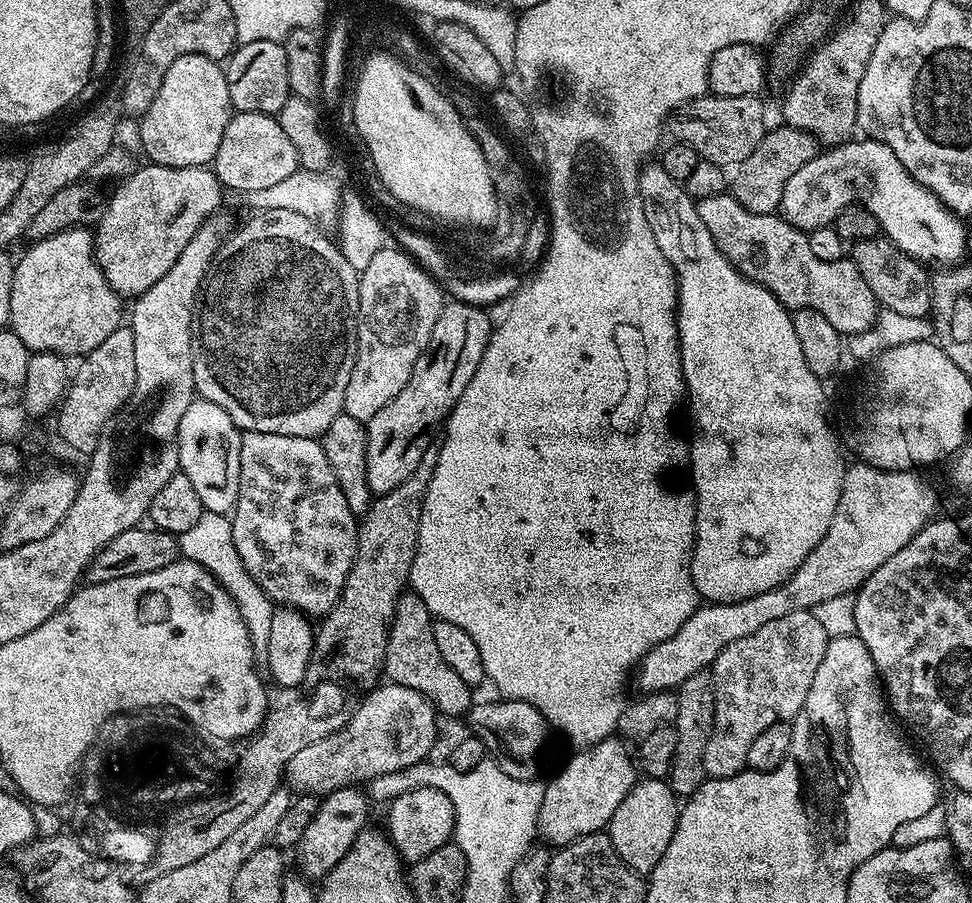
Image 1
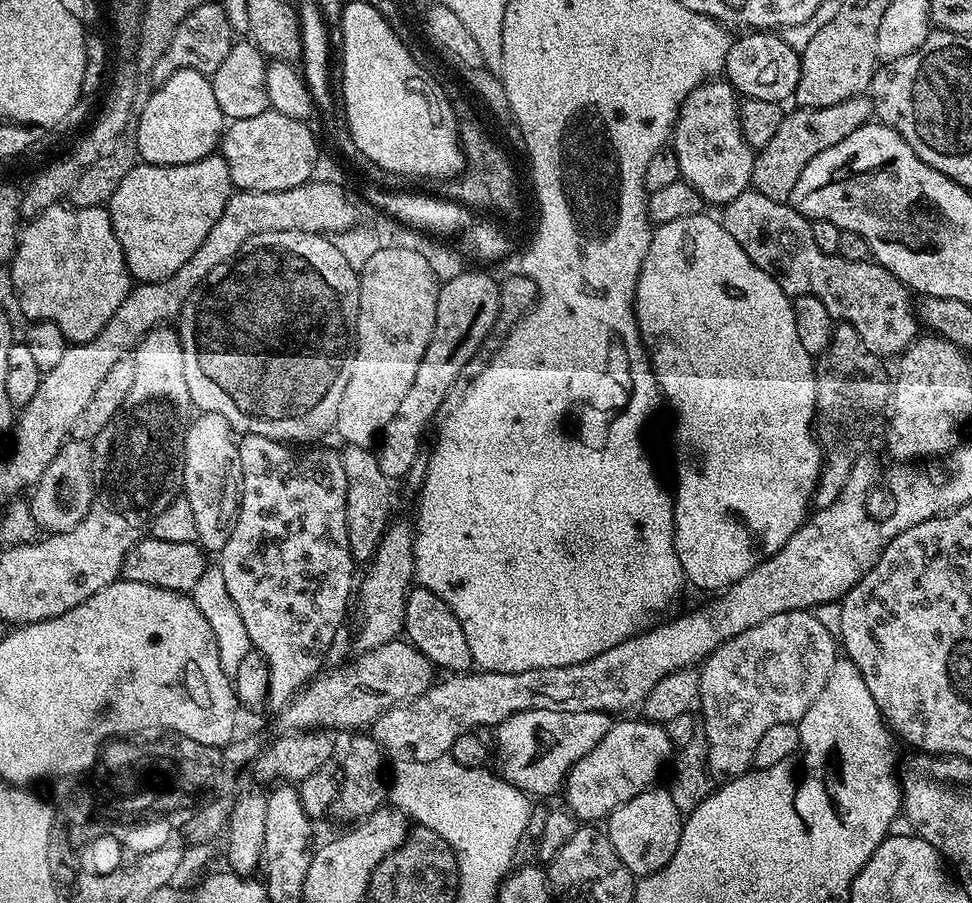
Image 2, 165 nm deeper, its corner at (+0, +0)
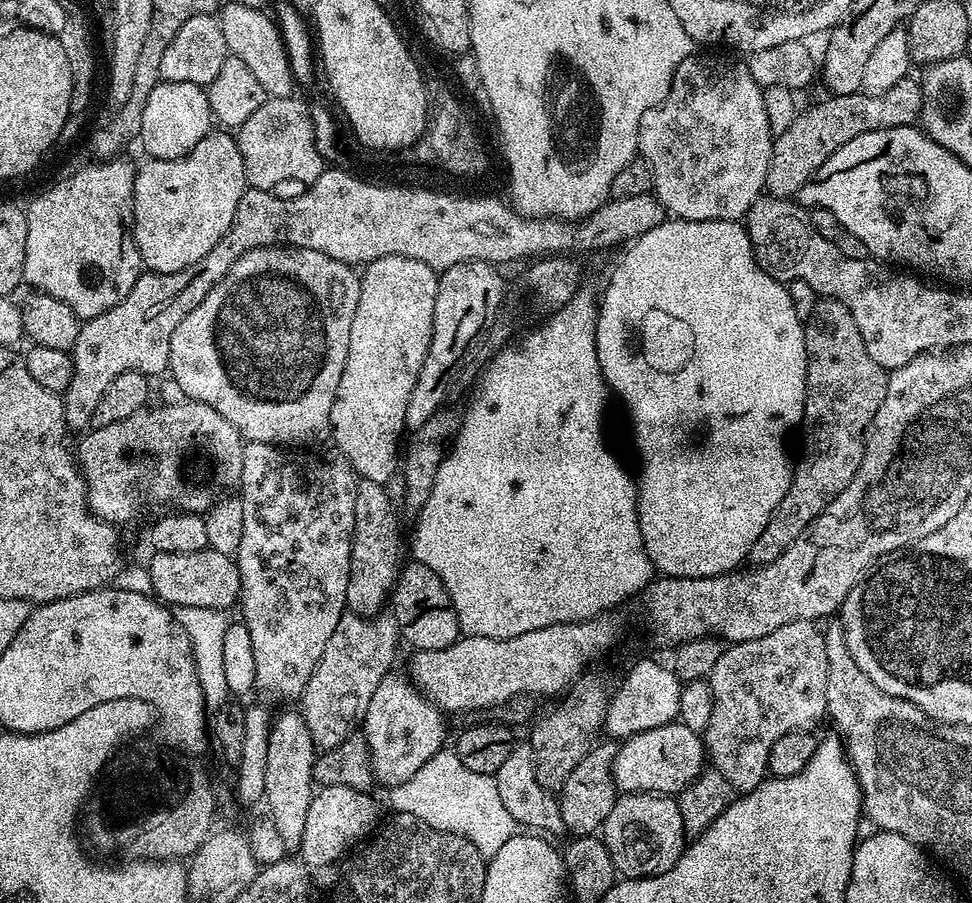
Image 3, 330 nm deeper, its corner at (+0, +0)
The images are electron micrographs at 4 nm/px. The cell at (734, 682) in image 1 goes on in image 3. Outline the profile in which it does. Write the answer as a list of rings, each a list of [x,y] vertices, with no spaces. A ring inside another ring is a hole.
[[[810,620],[790,622],[786,626],[778,626],[778,630],[774,630],[774,634],[766,634],[766,638],[754,638],[750,642],[725,647],[722,658],[718,658],[718,663],[707,678],[714,694],[714,714],[710,714],[710,726],[706,726],[702,739],[711,767],[722,774],[722,778],[726,778],[737,793],[754,790],[769,775],[770,749],[778,738],[782,738],[782,734],[790,734],[794,730],[813,731],[817,727],[815,724],[825,719],[828,711],[827,669],[823,631]]]

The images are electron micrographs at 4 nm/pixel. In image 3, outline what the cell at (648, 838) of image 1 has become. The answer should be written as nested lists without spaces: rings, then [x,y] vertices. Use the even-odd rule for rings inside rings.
[[[654,792],[617,795],[614,810],[610,810],[604,823],[602,839],[621,877],[645,880],[647,876],[657,876],[670,870],[686,847],[679,799]]]

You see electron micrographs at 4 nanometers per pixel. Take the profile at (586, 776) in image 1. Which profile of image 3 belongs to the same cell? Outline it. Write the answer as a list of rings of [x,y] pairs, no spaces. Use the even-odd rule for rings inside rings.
[[[673,722],[654,726],[652,730],[642,730],[627,737],[617,747],[616,757],[612,763],[612,780],[621,793],[654,792],[657,794],[679,794],[695,777],[705,771],[706,749],[701,733],[690,730],[690,726]]]

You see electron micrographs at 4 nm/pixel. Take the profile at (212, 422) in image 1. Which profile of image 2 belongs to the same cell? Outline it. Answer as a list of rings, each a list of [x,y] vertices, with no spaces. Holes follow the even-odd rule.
[[[201,413],[189,423],[188,432],[184,436],[183,484],[183,495],[193,507],[194,518],[197,519],[199,544],[209,553],[218,554],[226,546],[226,542],[230,542],[232,528],[240,513],[240,493],[244,490],[238,436],[230,422],[222,418],[222,414]]]

